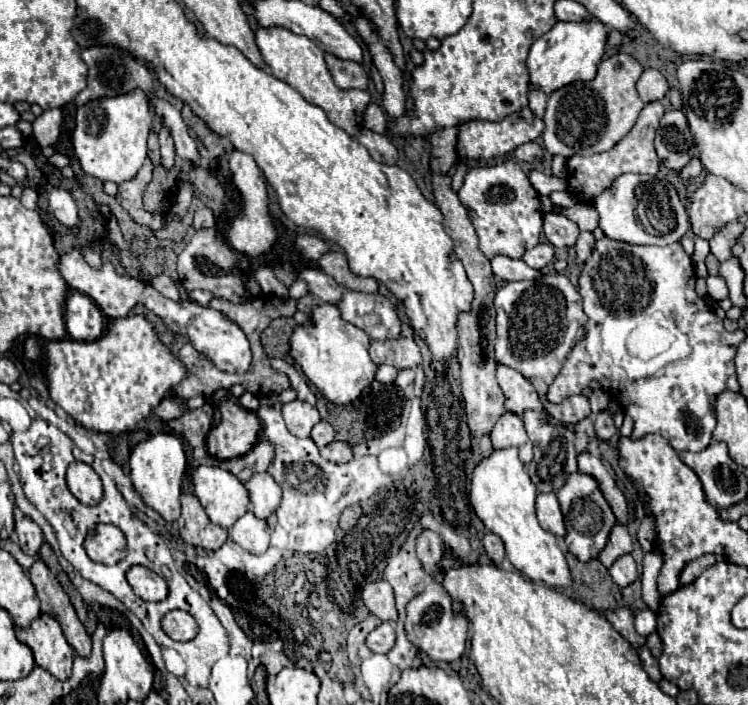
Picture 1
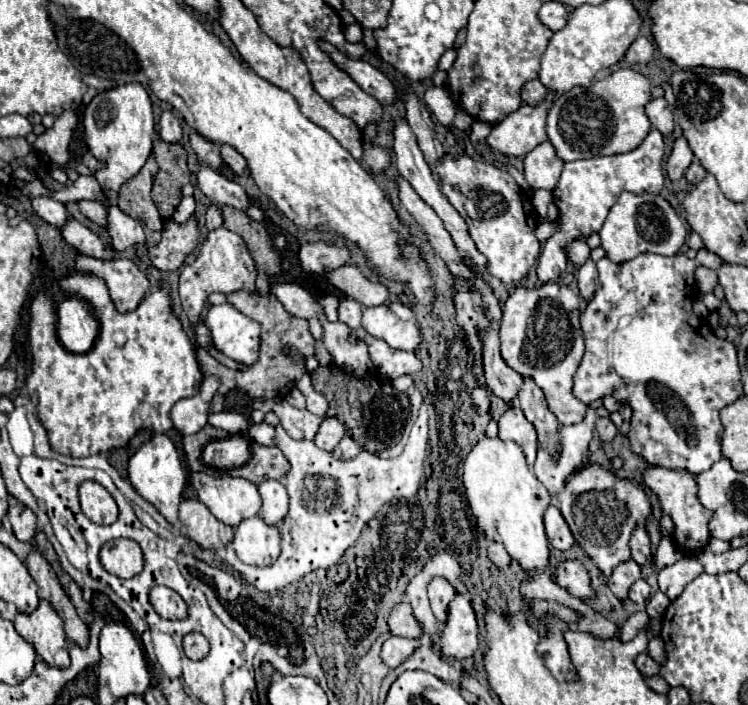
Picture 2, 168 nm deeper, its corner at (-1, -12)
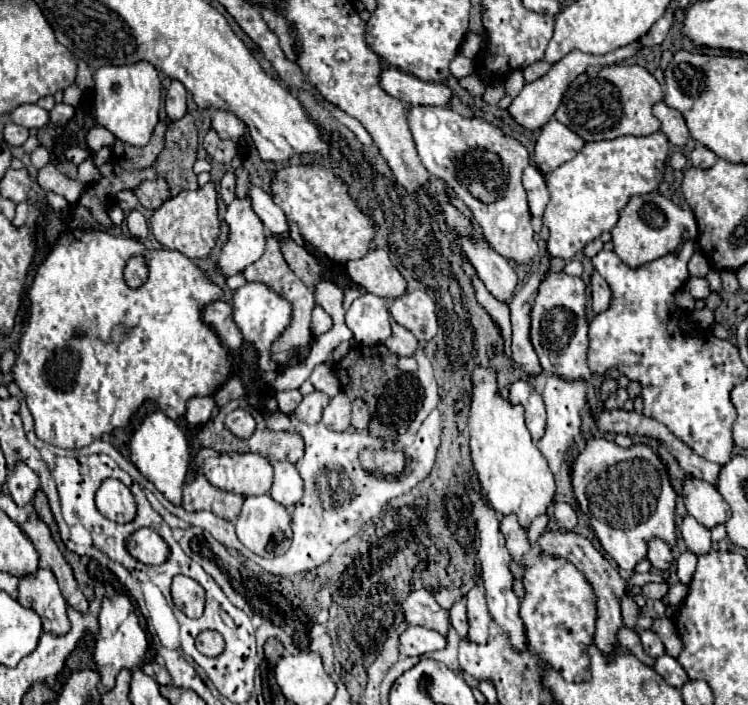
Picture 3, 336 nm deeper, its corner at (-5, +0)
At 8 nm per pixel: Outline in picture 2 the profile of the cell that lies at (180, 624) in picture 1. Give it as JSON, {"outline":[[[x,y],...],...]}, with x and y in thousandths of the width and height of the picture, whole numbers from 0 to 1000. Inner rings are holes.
{"outline":[[[253,896],[245,902],[245,925],[255,936],[269,936],[279,925],[279,911],[266,896]]]}

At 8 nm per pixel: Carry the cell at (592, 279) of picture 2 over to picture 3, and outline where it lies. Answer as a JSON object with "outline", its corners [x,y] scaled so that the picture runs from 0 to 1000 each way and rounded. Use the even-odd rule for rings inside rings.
{"outline":[[[798,386],[790,394],[790,423],[793,423],[793,440],[795,440],[795,445],[803,445],[803,443],[814,440],[817,409],[814,409],[814,403]]]}

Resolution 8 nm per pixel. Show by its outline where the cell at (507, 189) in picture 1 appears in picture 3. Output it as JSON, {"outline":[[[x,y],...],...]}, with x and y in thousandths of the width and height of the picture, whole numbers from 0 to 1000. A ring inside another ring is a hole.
{"outline":[[[547,150],[544,173],[563,233],[576,250],[587,250],[632,301],[651,343],[691,374],[710,372],[718,360],[718,343],[713,340],[710,301],[697,261],[699,241],[707,235],[705,207],[675,193],[662,176],[646,167],[622,167],[603,153]]]}

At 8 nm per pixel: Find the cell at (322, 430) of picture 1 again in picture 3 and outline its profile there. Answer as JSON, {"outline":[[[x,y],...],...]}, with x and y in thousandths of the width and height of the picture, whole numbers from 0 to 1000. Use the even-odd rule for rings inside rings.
{"outline":[[[453,556],[443,567],[443,573],[432,582],[432,596],[429,599],[448,613],[459,613],[469,604],[469,567],[461,556]]]}

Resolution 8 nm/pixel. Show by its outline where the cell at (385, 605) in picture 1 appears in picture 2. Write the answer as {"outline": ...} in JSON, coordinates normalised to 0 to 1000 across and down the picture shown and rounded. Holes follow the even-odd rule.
{"outline":[[[544,854],[525,860],[520,879],[517,879],[517,888],[520,888],[523,899],[539,902],[539,905],[557,905],[563,896],[560,882],[549,874],[549,860]]]}

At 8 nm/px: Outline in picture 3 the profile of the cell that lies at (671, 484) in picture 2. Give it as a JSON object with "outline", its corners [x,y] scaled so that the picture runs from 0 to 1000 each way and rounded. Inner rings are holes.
{"outline":[[[918,678],[913,689],[913,704],[918,726],[948,752],[959,743],[969,743],[977,735],[975,715],[951,687],[940,681]]]}

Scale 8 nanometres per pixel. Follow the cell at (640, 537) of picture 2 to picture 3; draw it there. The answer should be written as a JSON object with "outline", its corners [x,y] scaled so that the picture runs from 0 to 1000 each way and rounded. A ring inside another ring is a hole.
{"outline":[[[870,766],[868,772],[868,797],[889,811],[889,820],[894,817],[894,806],[900,797],[900,786],[897,777],[892,777],[892,772],[886,772],[886,766]]]}

